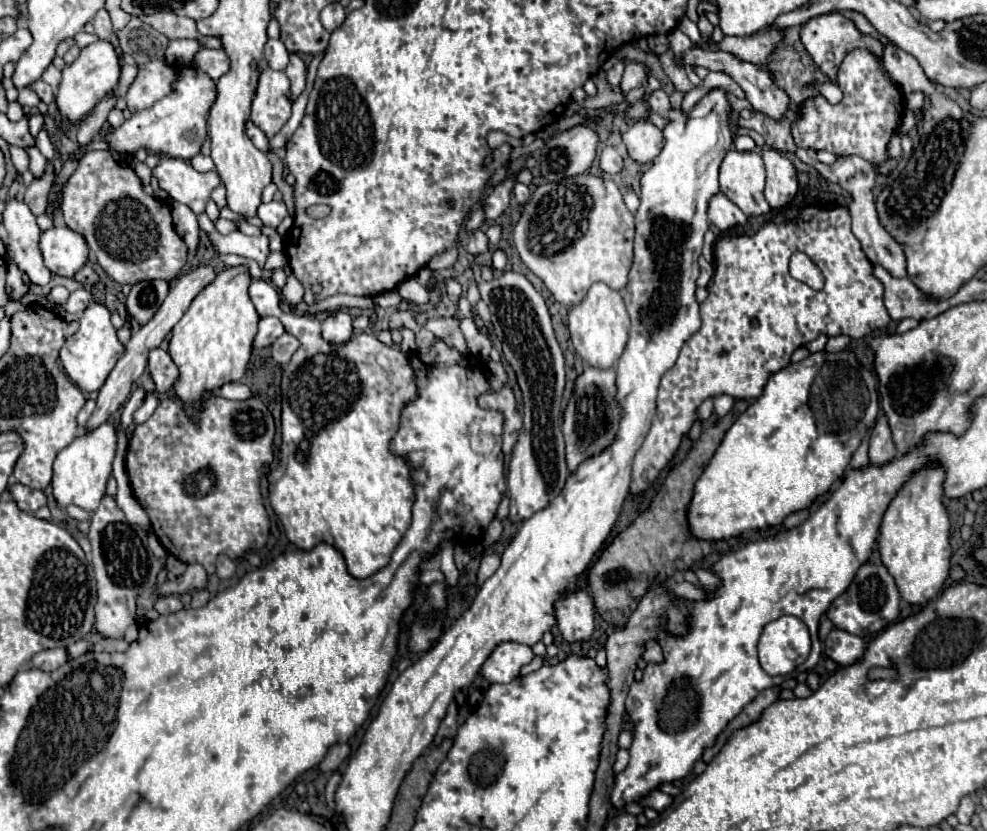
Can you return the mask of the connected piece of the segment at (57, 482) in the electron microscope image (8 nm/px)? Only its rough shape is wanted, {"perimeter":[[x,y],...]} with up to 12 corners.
{"perimeter":[[116,429],[76,437],[54,461],[60,509],[94,511],[106,493]]}

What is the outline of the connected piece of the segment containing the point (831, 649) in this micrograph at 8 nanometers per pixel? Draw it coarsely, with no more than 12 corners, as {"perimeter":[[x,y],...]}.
{"perimeter":[[834,629],[826,655],[840,665],[862,657],[864,641]]}

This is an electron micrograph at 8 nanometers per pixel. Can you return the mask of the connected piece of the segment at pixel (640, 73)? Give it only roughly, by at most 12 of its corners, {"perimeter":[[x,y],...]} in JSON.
{"perimeter":[[636,61],[626,63],[622,91],[642,85],[646,67]]}

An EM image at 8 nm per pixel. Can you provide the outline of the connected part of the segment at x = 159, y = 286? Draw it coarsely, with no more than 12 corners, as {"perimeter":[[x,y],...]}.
{"perimeter":[[162,279],[132,285],[126,309],[148,323],[168,295]]}

